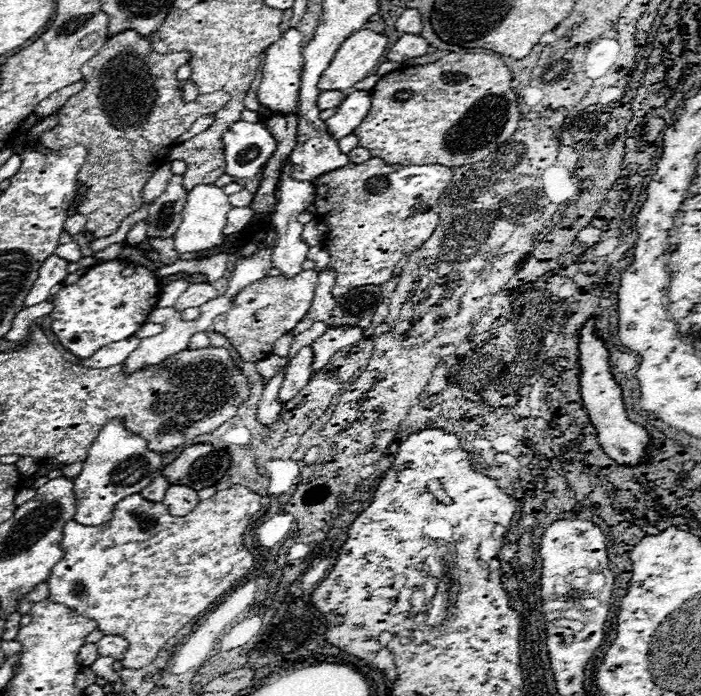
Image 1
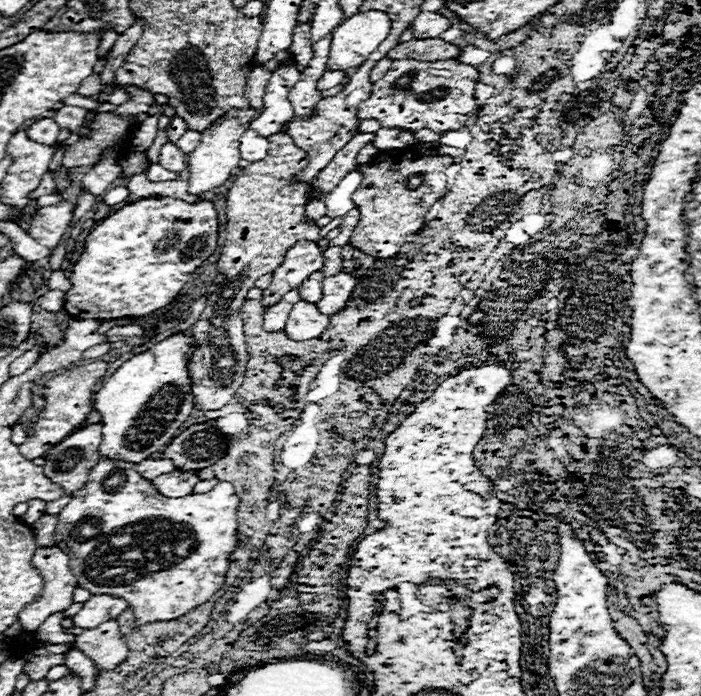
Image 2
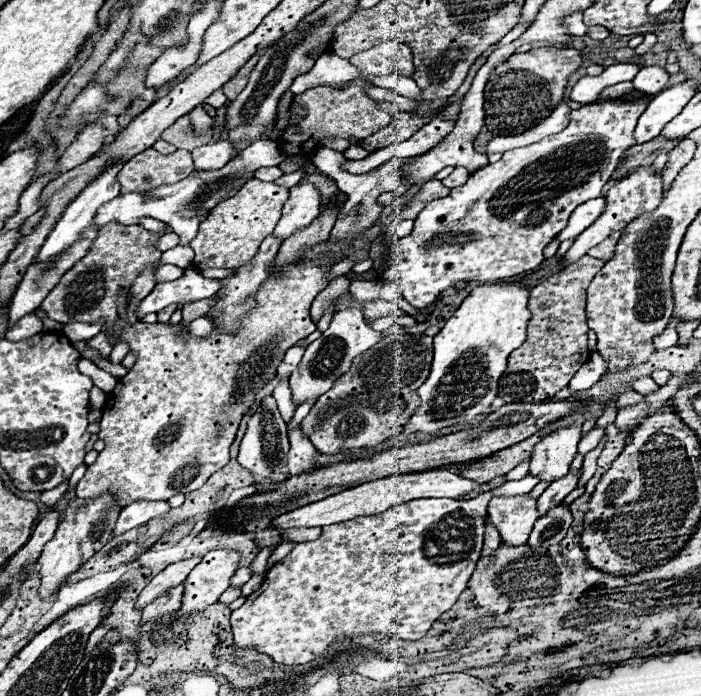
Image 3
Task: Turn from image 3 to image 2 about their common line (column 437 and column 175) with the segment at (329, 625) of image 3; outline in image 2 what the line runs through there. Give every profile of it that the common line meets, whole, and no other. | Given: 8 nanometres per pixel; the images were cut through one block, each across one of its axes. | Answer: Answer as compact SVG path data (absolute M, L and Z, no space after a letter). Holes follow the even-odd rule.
M100 458L88 474L88 486L60 512L54 542L68 554L70 570L76 574L80 588L92 594L112 594L128 602L136 618L134 628L150 622L178 620L200 604L206 604L224 586L230 554L238 542L238 504L240 498L230 482L218 482L204 494L166 498L152 482L144 480L132 464Z

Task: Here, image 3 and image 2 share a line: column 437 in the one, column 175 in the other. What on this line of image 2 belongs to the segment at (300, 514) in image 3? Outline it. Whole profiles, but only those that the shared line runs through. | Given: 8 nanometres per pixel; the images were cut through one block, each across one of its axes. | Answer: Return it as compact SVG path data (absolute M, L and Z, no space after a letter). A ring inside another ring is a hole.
M174 470L170 474L162 474L152 480L156 490L168 498L180 498L192 494L198 482L200 478L194 472L182 472L182 470Z

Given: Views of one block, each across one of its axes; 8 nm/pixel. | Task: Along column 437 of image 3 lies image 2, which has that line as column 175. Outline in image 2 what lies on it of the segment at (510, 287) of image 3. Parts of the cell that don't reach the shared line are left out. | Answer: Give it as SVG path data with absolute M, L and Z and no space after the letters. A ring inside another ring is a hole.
M174 334L152 346L148 352L124 362L104 382L94 402L94 408L102 416L100 456L138 464L172 442L194 408L192 384L186 372L186 358L192 352L190 342L192 338Z

